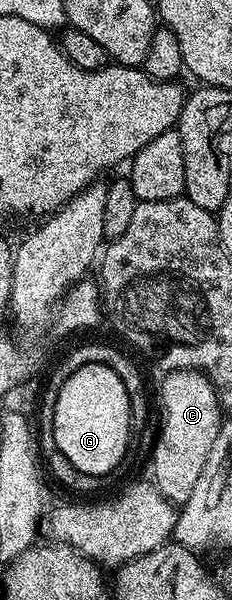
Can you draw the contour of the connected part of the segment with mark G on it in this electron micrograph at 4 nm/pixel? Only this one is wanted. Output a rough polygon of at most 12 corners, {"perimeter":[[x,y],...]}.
{"perimeter":[[77,367],[49,414],[75,472],[106,478],[131,438],[125,383]]}

